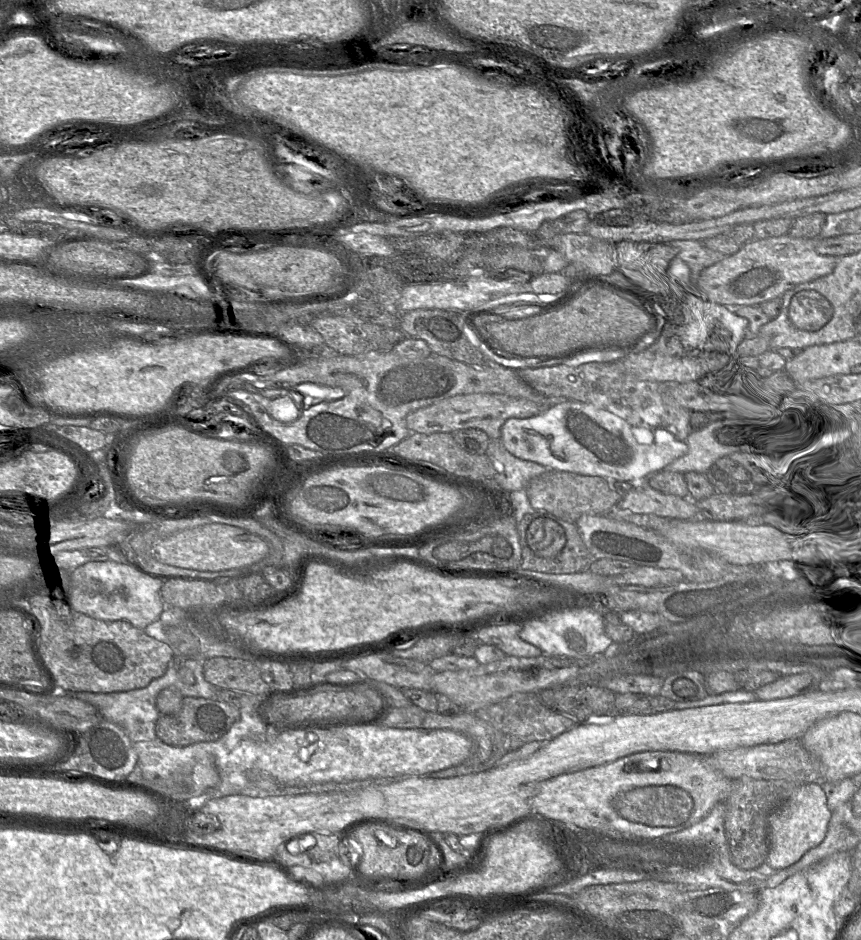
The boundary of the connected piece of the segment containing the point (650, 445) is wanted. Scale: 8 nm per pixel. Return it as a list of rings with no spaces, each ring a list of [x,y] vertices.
[[[581,401],[554,402],[540,414],[509,418],[501,428],[504,446],[514,456],[548,469],[639,482],[685,455],[688,446],[664,429],[634,427],[615,414]]]

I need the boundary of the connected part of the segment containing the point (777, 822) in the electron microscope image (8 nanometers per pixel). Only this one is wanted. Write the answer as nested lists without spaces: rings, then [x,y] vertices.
[[[820,782],[805,784],[798,788],[768,817],[768,865],[773,869],[784,869],[799,861],[806,852],[822,842],[830,820],[831,812]]]

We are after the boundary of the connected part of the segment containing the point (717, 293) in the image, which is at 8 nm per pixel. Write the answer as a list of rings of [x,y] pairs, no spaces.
[[[788,234],[772,238],[754,239],[742,245],[736,253],[725,256],[711,272],[709,301],[732,310],[760,306],[764,302],[783,296],[785,292],[800,284],[827,276],[833,272],[839,259],[835,256],[818,254],[814,249],[814,239],[795,238]]]

